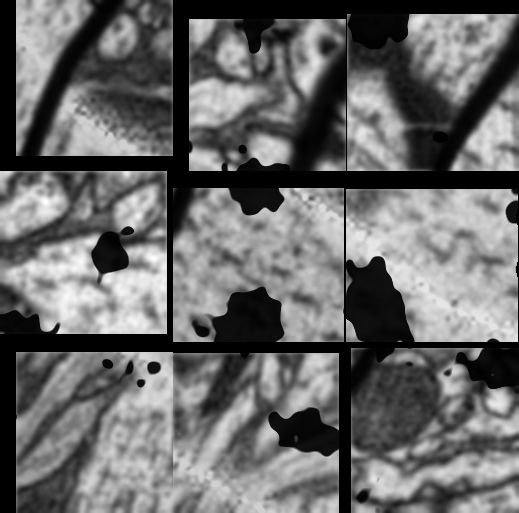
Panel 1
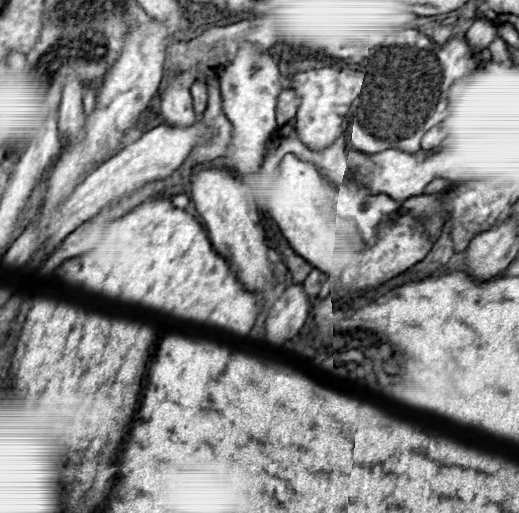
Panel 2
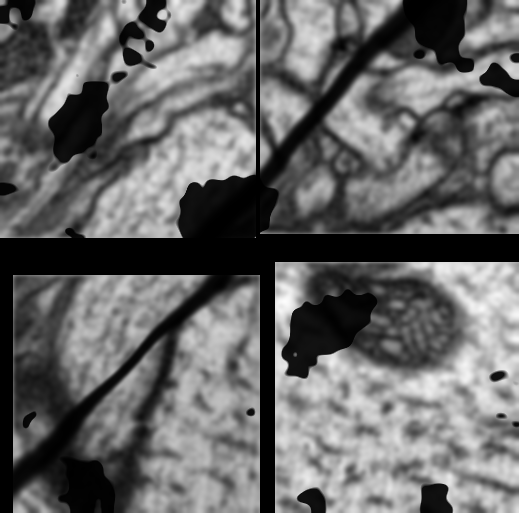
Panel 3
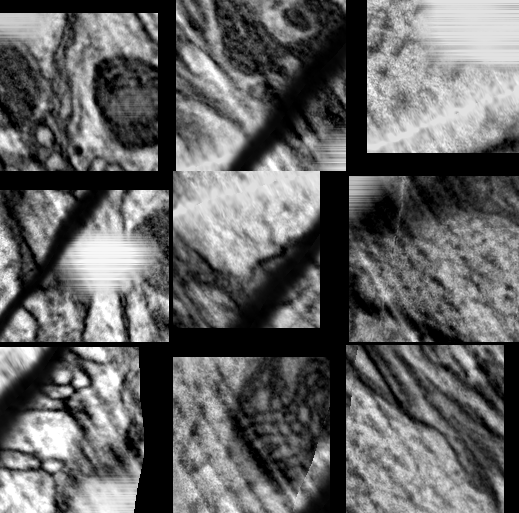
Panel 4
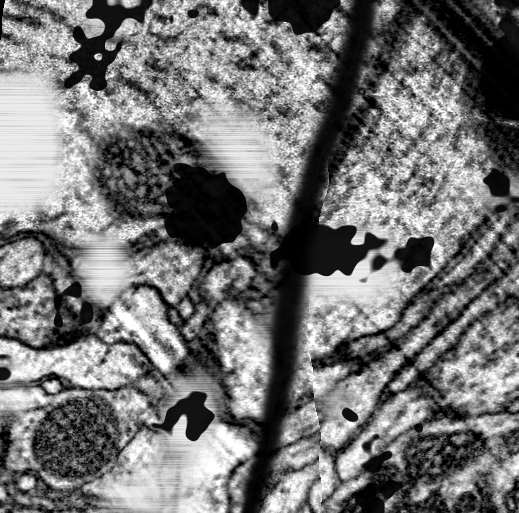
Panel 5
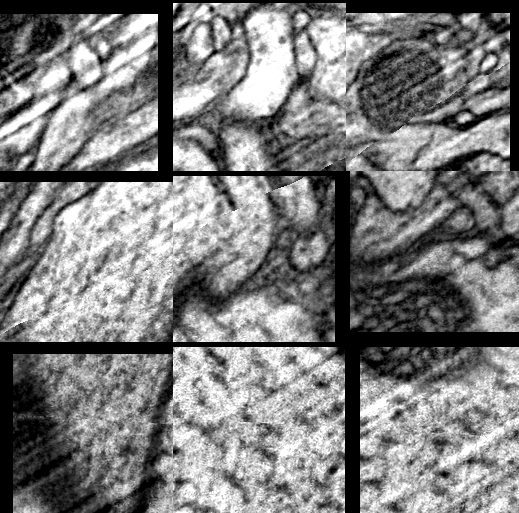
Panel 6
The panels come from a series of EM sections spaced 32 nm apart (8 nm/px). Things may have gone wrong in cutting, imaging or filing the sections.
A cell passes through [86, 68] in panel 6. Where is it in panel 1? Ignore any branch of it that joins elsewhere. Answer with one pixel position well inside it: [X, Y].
[270, 380]

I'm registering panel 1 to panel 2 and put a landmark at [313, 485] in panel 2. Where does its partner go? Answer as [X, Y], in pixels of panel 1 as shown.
[300, 312]

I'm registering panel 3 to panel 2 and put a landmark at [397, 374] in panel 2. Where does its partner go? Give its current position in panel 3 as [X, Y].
[443, 325]

